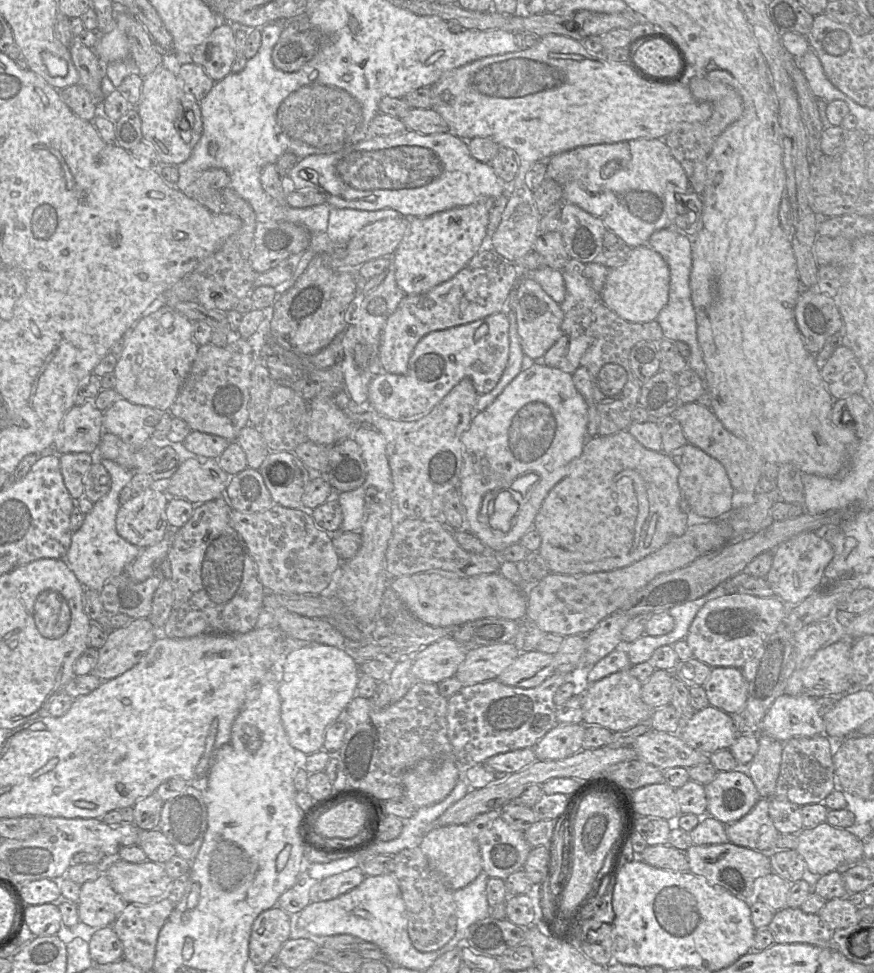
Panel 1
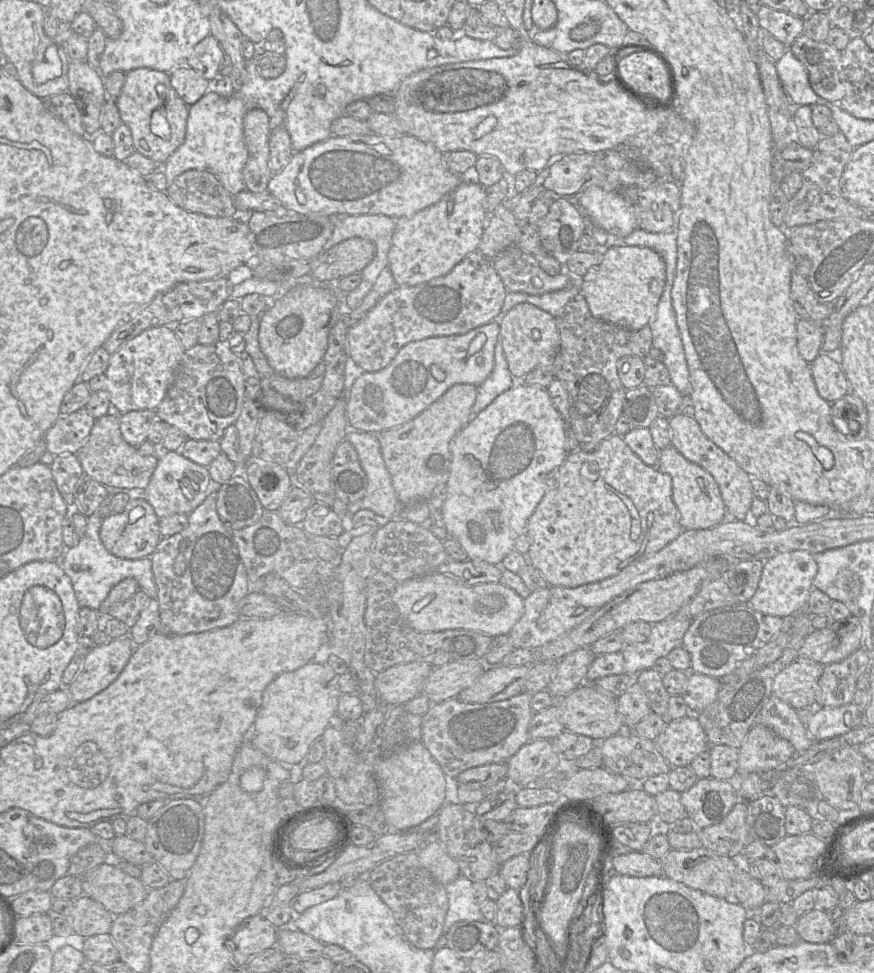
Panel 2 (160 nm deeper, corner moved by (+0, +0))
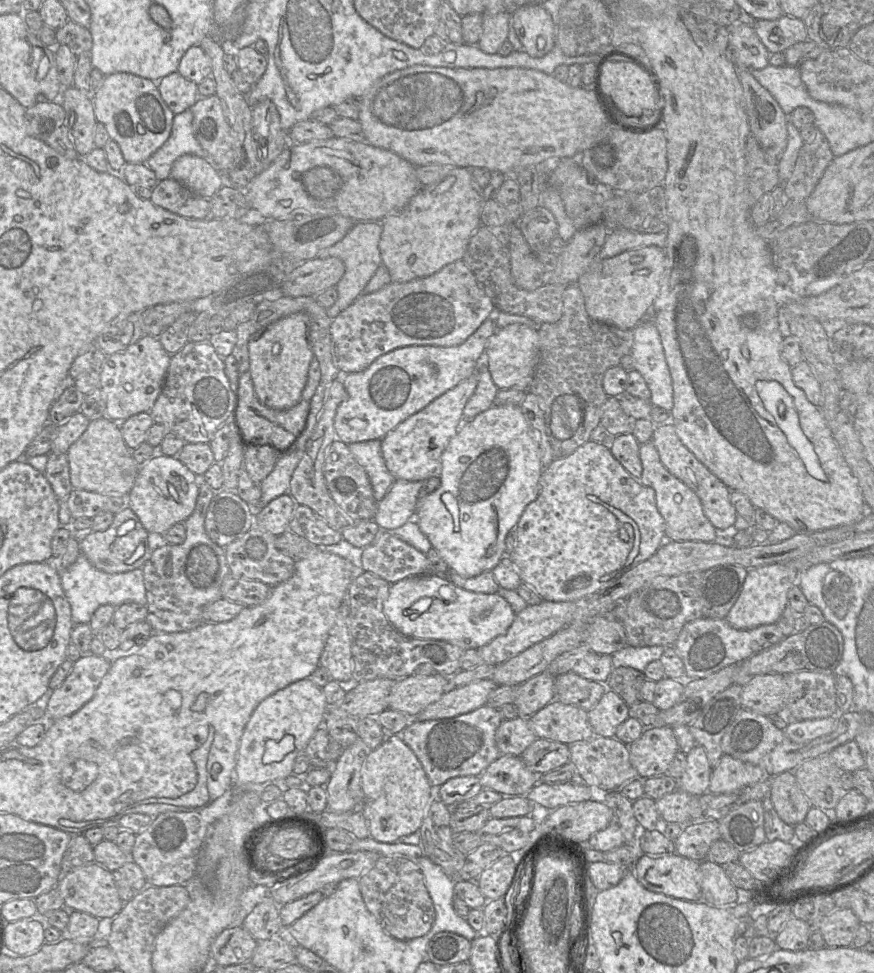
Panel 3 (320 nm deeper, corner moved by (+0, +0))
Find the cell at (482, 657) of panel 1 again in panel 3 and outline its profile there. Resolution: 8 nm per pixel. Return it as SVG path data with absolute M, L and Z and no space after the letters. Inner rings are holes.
M435 672L429 676L404 677L391 688L388 709L416 716L449 688L449 677Z

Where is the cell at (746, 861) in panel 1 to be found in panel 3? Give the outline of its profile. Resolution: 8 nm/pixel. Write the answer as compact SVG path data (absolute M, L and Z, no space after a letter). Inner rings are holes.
M676 853L642 855L633 864L641 885L669 897L698 901L701 898L700 862Z

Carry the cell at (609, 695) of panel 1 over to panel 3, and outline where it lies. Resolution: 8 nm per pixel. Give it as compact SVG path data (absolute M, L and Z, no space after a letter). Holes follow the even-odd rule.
M557 700L528 717L537 738L571 745L595 736L587 711Z

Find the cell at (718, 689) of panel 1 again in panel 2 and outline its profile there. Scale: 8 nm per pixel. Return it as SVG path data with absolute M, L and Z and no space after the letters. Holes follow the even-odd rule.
M690 672L682 696L691 714L697 714L709 706L722 687L722 679Z

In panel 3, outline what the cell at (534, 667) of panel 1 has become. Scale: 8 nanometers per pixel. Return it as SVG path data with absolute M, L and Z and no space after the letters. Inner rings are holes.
M490 678L449 688L437 701L417 714L418 721L453 718L485 706L490 693L498 685Z

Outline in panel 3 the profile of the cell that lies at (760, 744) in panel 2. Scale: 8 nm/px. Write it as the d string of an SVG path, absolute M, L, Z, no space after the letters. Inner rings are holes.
M724 754L712 771L708 792L730 793L766 777L766 772L761 767Z

